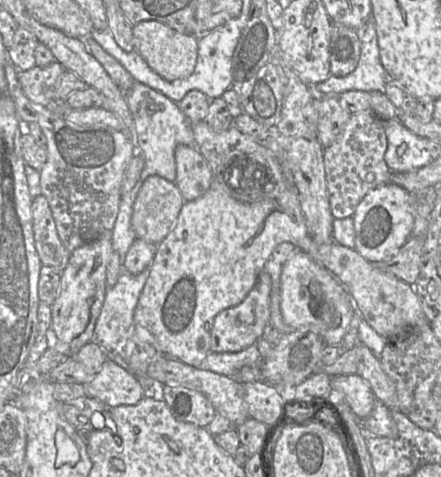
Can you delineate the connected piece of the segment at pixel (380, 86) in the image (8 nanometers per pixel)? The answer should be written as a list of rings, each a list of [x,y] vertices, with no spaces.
[[[371,15],[367,23],[357,30],[357,33],[361,39],[361,52],[355,70],[345,77],[330,76],[324,82],[308,86],[315,86],[315,91],[321,94],[340,94],[351,90],[366,92],[381,91],[384,93],[386,83],[392,80],[381,64],[376,28]]]

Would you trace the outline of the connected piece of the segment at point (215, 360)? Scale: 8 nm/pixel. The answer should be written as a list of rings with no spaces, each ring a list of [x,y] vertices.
[[[253,344],[239,352],[210,352],[203,362],[206,370],[217,374],[235,377],[235,374],[244,366],[261,364],[264,361],[258,351],[256,344]]]

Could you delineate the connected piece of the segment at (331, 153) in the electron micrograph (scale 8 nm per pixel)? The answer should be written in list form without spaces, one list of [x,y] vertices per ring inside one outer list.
[[[358,112],[350,116],[334,142],[324,148],[323,161],[331,213],[334,218],[353,216],[355,209],[371,189],[391,182],[391,170],[384,160],[387,137],[384,123],[371,112]]]

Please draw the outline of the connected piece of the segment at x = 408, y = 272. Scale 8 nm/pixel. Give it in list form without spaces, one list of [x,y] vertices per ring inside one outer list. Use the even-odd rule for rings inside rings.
[[[410,236],[393,257],[371,264],[413,285],[419,274],[423,245],[424,237]]]

